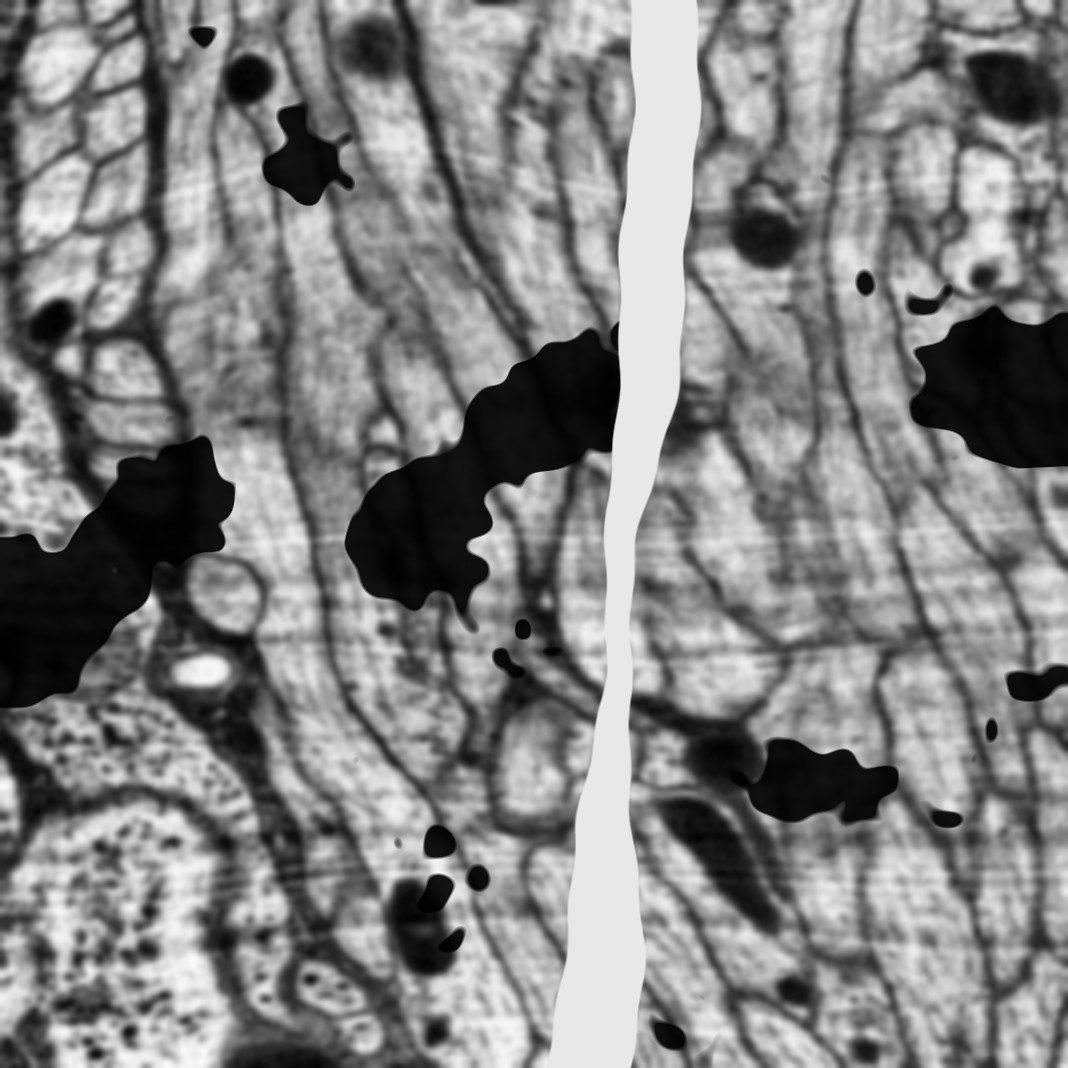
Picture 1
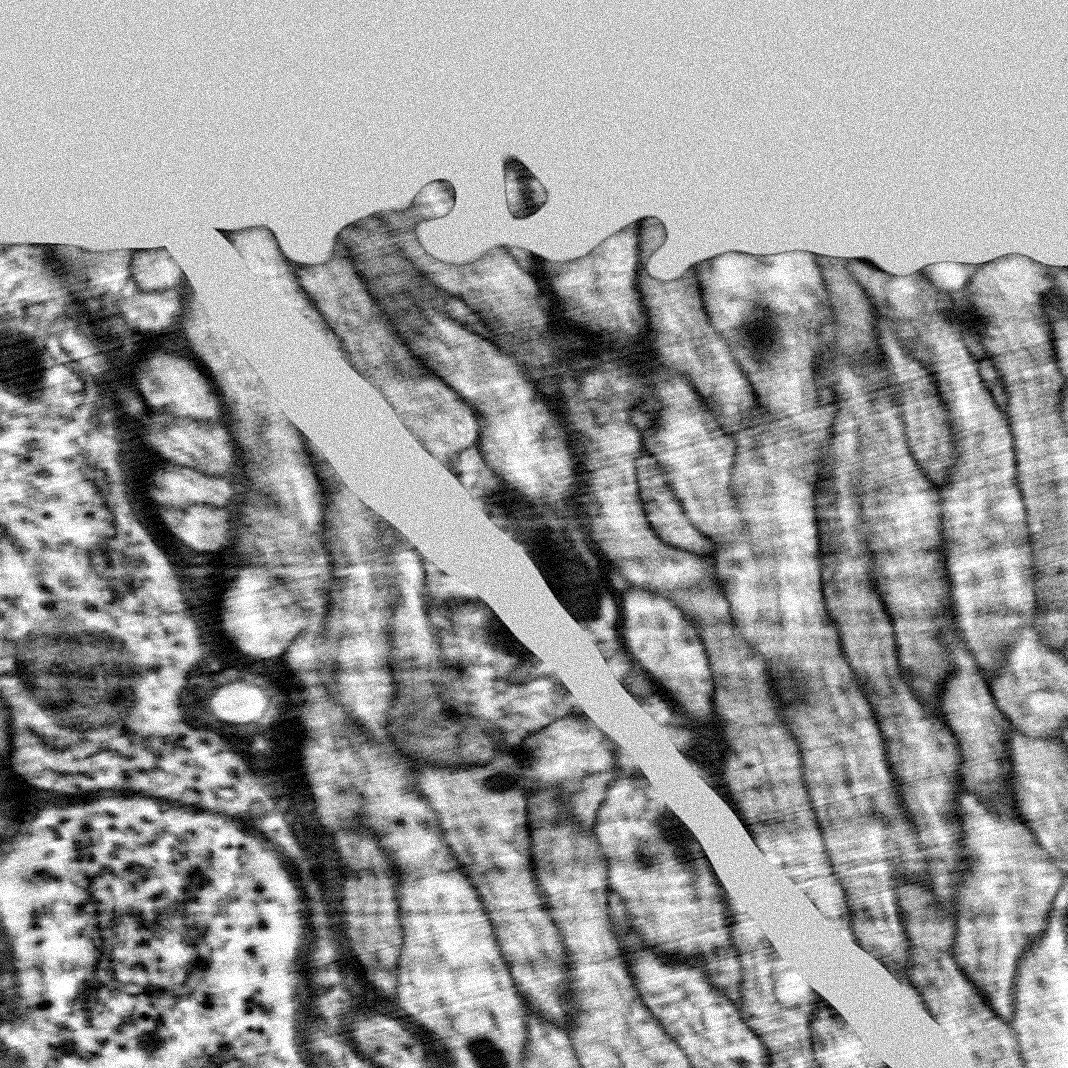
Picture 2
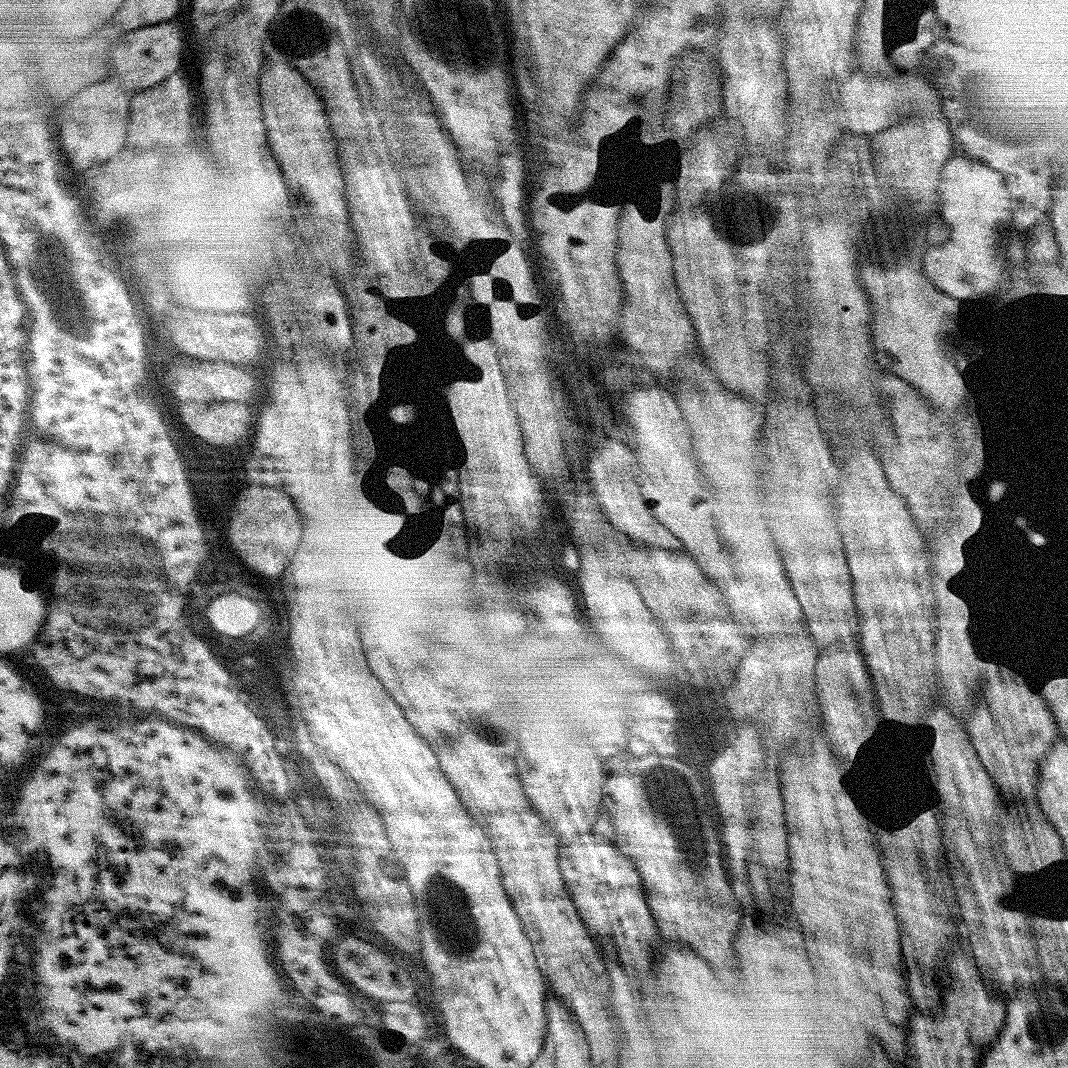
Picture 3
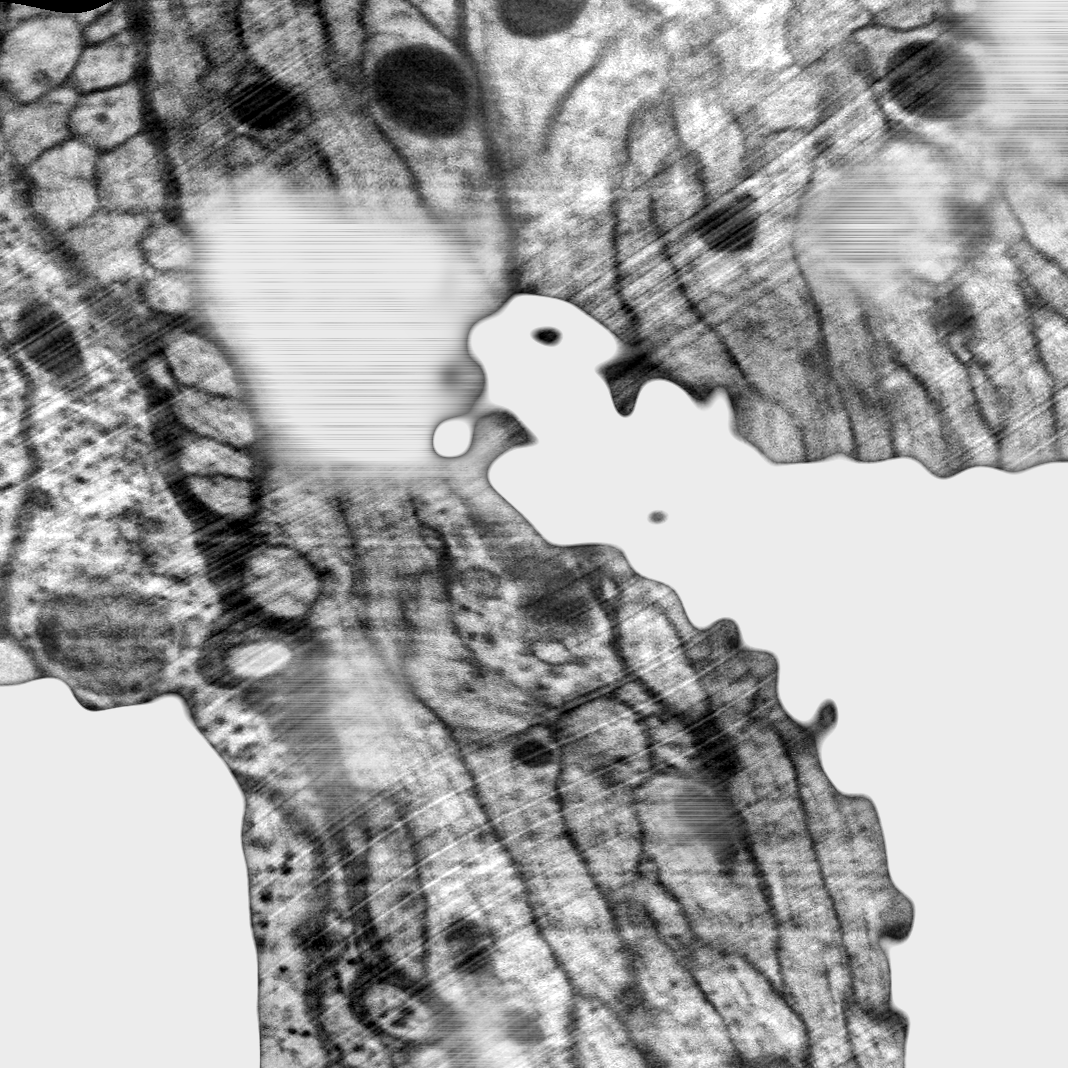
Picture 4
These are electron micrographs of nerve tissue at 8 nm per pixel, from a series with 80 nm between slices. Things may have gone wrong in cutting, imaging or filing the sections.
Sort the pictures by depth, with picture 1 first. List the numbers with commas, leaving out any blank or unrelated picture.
1, 3, 4, 2

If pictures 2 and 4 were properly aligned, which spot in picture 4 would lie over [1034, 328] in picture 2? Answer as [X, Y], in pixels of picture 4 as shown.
[1020, 330]

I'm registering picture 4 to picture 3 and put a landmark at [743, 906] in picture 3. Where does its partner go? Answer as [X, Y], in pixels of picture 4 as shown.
[788, 917]

